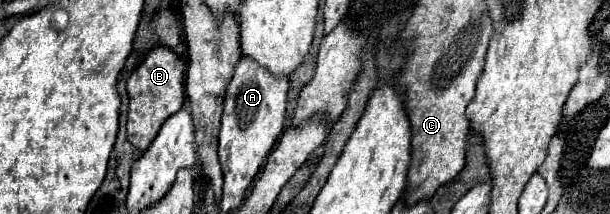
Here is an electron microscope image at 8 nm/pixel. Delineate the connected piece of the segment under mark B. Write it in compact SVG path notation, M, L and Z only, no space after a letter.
M159 45L149 51L143 63L131 73L127 79L127 93L129 93L129 115L127 115L127 139L137 149L145 151L155 135L159 133L165 119L177 113L185 103L185 61L173 53L169 47Z

